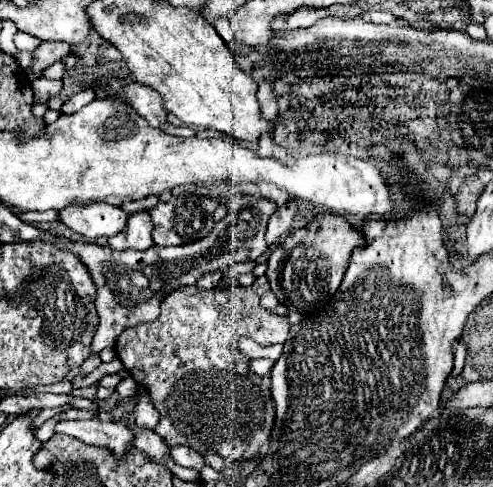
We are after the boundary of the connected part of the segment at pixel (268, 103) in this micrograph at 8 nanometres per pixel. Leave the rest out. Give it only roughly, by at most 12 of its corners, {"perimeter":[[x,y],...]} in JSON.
{"perimeter":[[270,81],[258,87],[258,101],[264,119],[274,125],[278,99],[272,93]]}

